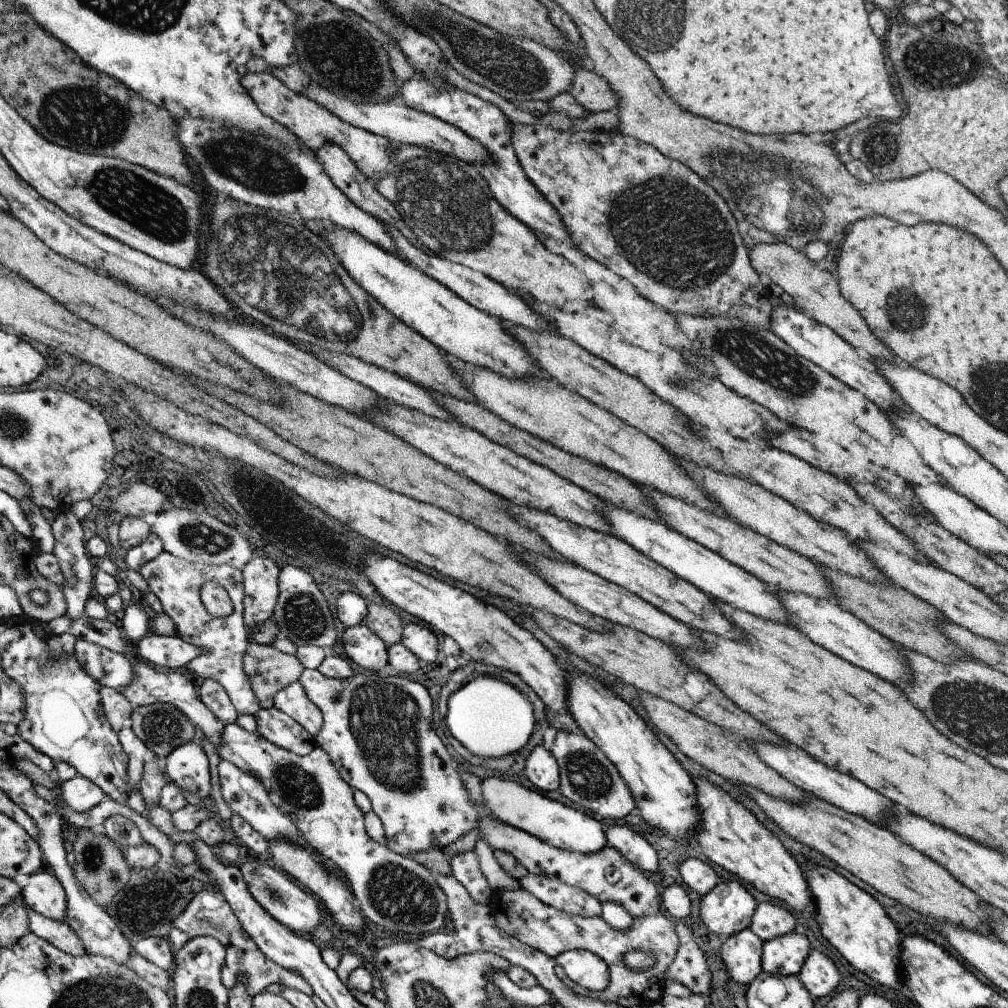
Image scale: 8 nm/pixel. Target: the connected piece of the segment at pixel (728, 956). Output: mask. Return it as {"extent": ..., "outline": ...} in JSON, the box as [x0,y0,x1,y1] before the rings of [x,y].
{"extent":[721,928,764,986],"outline":[[[745,928],[723,940],[721,958],[730,978],[748,986],[762,971],[764,941]]]}

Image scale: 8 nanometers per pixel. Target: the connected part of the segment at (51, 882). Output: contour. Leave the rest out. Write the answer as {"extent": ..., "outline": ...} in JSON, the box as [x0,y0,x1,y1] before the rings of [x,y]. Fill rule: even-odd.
{"extent":[22,870,69,921],"outline":[[[44,870],[29,877],[29,883],[22,889],[22,900],[26,906],[46,918],[66,921],[69,898],[61,881]]]}

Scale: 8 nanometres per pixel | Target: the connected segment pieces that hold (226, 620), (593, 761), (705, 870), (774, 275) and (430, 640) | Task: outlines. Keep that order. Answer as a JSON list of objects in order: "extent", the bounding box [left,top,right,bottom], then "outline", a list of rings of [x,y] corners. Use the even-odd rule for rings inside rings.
[{"extent":[138,551,261,716],"outline":[[[162,551],[154,560],[140,566],[138,572],[160,600],[163,612],[172,619],[177,635],[204,650],[202,655],[196,656],[186,664],[183,669],[186,675],[196,683],[204,679],[216,680],[224,687],[237,712],[256,716],[261,710],[261,704],[258,697],[254,696],[253,685],[250,684],[249,675],[244,667],[245,652],[252,640],[244,616],[244,573],[229,564],[209,565],[190,562],[166,551]],[[209,582],[220,584],[230,595],[233,606],[230,616],[213,616],[205,607],[201,591]]]},{"extent":[549,724,636,821],"outline":[[[572,724],[570,730],[558,730],[549,751],[559,766],[559,788],[570,802],[590,810],[594,816],[600,816],[604,820],[618,821],[636,808],[634,796],[614,764],[578,725]]]},{"extent":[679,857,721,895],"outline":[[[689,857],[688,860],[684,860],[684,864],[680,866],[679,871],[684,884],[690,890],[702,895],[710,892],[721,880],[710,863],[703,862],[700,858]]]},{"extent":[749,242,897,362],"outline":[[[783,242],[758,244],[749,250],[749,258],[752,268],[759,276],[766,282],[778,284],[784,292],[788,292],[795,300],[796,308],[806,313],[806,316],[828,326],[854,348],[862,348],[868,352],[874,360],[886,362],[897,360],[894,354],[891,355],[892,350],[874,336],[874,332],[870,330],[866,320],[860,316],[860,312],[844,298],[840,292],[839,278],[836,278],[829,270],[820,270],[818,264],[810,260],[803,251],[798,251]]]},{"extent":[401,623,439,664],"outline":[[[411,623],[404,626],[401,643],[426,664],[434,662],[438,656],[439,640],[433,630],[422,624]]]}]

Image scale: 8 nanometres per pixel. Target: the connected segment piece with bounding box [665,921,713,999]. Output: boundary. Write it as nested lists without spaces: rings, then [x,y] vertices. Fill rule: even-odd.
[[[677,921],[674,928],[680,946],[678,956],[668,967],[665,978],[689,988],[692,993],[708,999],[712,992],[712,973],[708,968],[704,952],[693,940],[694,935],[688,921]]]

